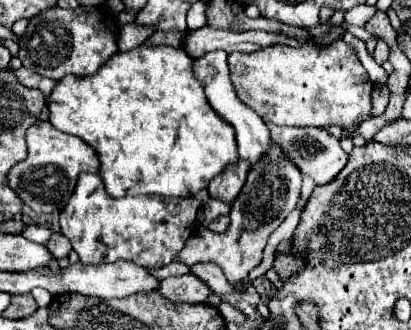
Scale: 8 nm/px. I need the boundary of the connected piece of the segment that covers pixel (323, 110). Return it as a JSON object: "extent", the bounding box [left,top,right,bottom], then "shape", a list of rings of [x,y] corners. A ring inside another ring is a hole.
{"extent":[230,41,374,127],"shape":[[[334,41],[328,49],[314,45],[270,45],[270,49],[260,49],[256,53],[230,53],[230,79],[236,89],[236,95],[244,105],[254,109],[266,123],[274,125],[296,125],[296,127],[354,127],[366,119],[372,119],[372,89],[374,83],[368,77],[368,71],[360,63],[356,51],[340,41]]]}

